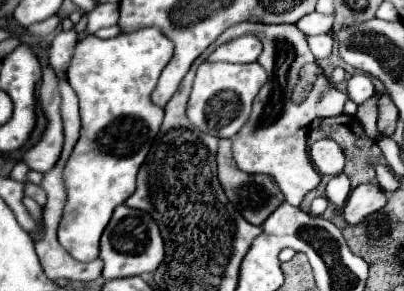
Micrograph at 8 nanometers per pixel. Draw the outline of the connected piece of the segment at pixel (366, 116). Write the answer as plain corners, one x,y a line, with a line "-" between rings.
373,95
373,103
369,103
369,107
359,107
357,109
357,119
361,121
365,133
371,139
379,137
379,131
377,131
377,95

